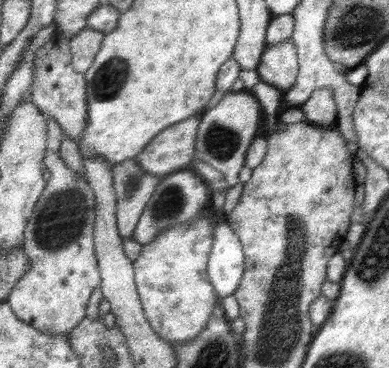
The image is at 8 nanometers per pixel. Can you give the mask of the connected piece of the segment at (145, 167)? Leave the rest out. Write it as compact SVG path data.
M216 88L213 96L205 106L204 111L190 116L189 119L182 120L181 123L174 124L173 127L167 127L166 130L161 132L154 140L151 140L147 148L145 148L141 154L135 155L133 158L136 160L138 167L147 174L154 174L155 176L161 177L181 171L183 168L188 168L193 158L197 155L197 134L198 128L201 126L203 114L217 105L229 92L233 92L231 88L230 90L218 90L218 88Z

